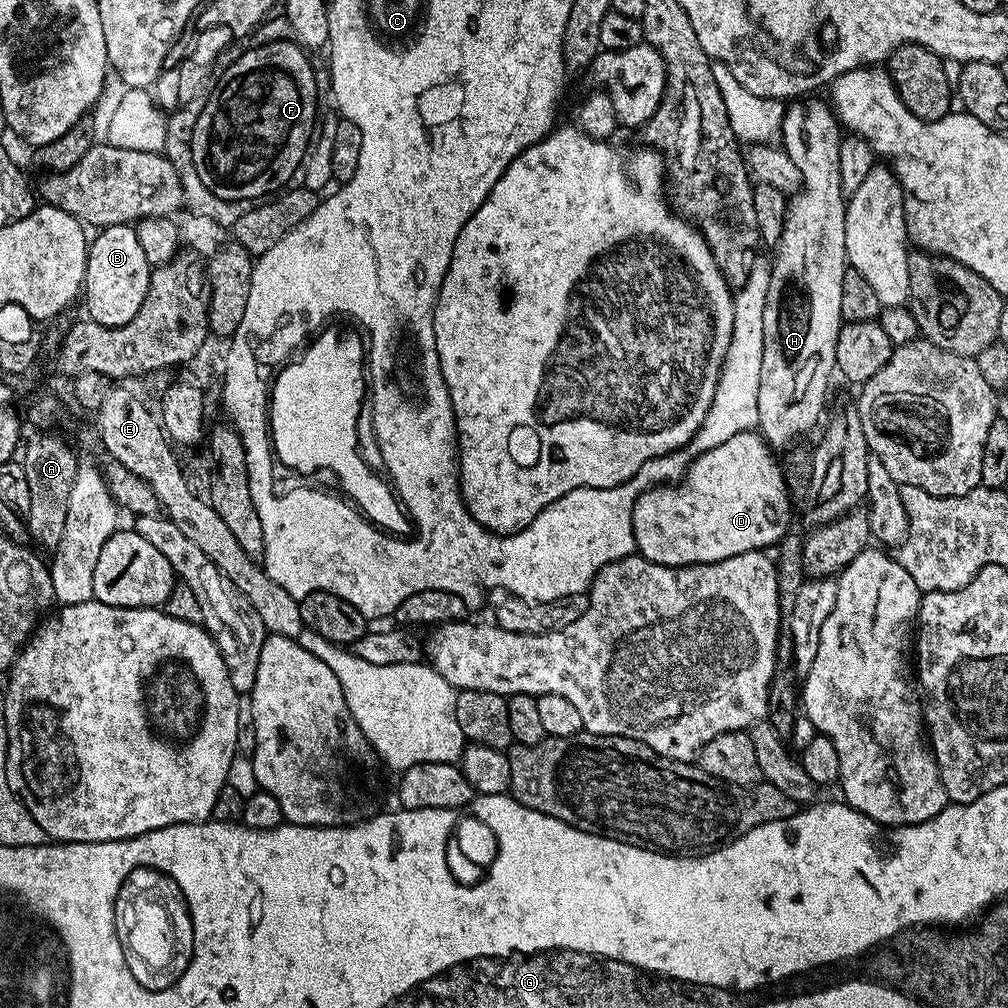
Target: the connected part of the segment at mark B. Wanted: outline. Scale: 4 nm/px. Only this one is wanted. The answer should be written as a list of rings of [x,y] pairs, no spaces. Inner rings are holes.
[[[111,224],[95,235],[88,245],[82,300],[84,298],[88,307],[87,319],[107,328],[117,328],[138,314],[138,306],[142,306],[150,286],[153,265],[149,264],[146,250],[138,243],[138,234],[132,224]]]

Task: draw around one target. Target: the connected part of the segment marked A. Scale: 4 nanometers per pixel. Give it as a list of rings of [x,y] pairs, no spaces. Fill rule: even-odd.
[[[44,430],[36,435],[40,436],[32,436],[29,440],[27,437],[22,448],[22,463],[26,470],[26,483],[30,486],[30,510],[26,514],[26,532],[29,537],[32,535],[42,547],[53,550],[60,543],[62,530],[65,529],[67,502],[70,499],[70,490],[73,489],[75,482],[78,456],[72,453],[71,446],[62,437],[52,436],[56,434],[51,431]]]

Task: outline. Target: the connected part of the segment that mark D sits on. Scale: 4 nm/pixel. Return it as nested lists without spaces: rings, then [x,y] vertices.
[[[759,431],[739,432],[734,438],[726,438],[722,446],[699,453],[689,463],[687,472],[679,482],[665,482],[647,488],[632,507],[632,529],[636,552],[655,564],[671,568],[685,568],[691,564],[722,562],[722,558],[734,558],[734,554],[746,554],[768,550],[779,545],[790,530],[794,505],[788,496],[783,480],[781,461],[768,447],[768,441]]]

